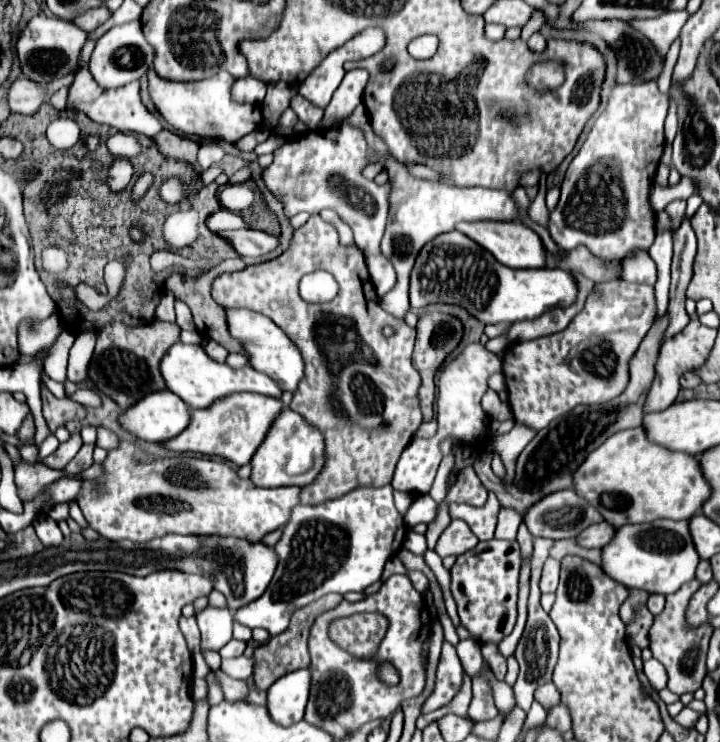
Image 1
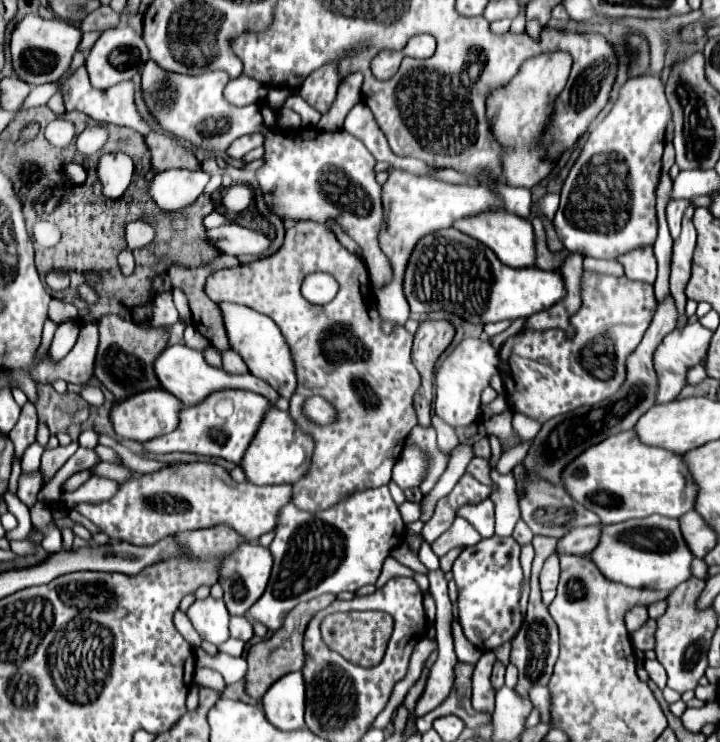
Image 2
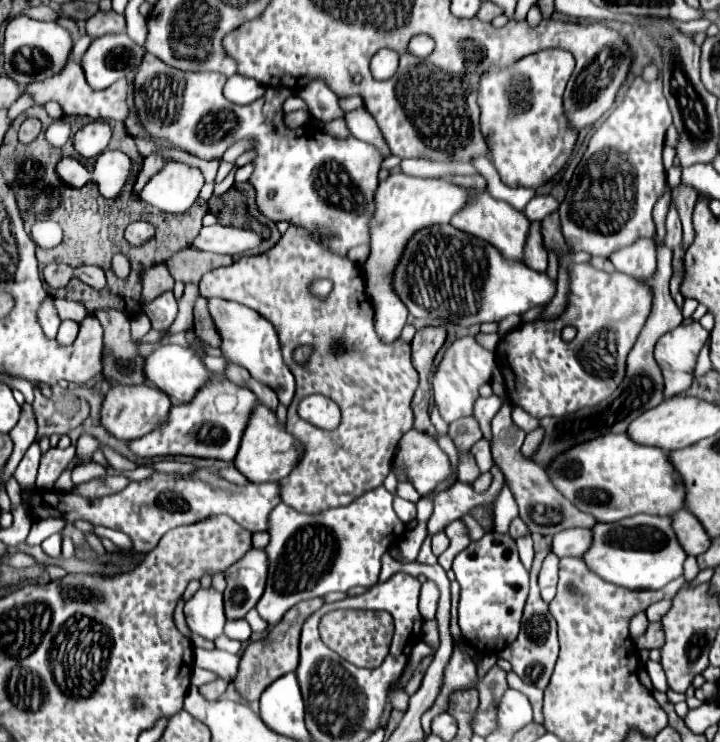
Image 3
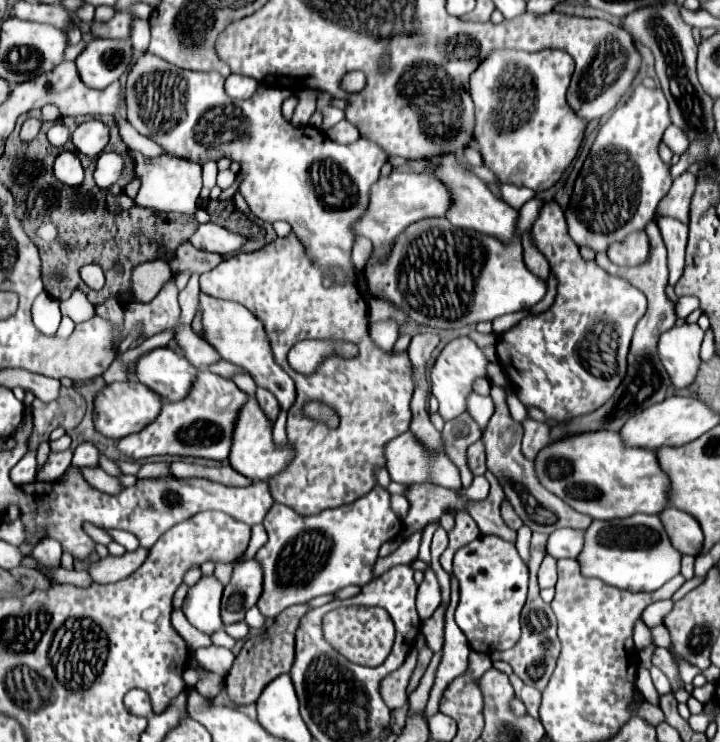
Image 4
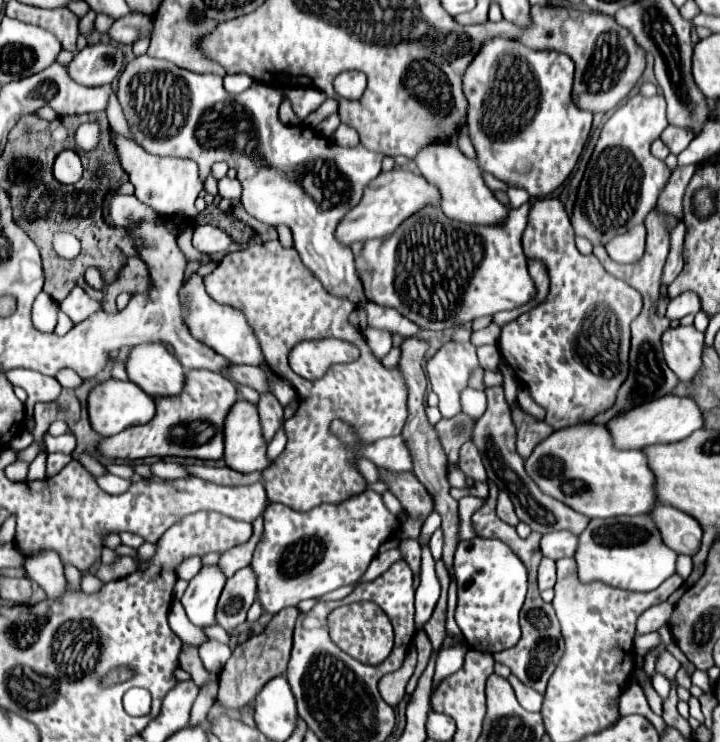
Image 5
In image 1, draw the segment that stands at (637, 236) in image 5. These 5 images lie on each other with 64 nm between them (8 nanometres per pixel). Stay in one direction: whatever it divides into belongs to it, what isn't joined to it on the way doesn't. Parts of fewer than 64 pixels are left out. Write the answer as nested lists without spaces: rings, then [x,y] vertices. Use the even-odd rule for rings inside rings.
[[[644,250],[644,252],[638,252],[638,256],[628,256],[622,260],[622,278],[628,280],[628,282],[644,282],[644,284],[650,284],[654,286],[656,282],[656,264],[654,260],[650,258],[650,254]]]

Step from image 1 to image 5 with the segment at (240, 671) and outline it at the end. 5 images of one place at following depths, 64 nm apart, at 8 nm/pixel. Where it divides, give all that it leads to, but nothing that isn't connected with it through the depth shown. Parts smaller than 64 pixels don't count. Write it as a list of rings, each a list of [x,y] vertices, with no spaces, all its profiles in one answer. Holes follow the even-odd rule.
[[[206,640],[200,644],[200,660],[202,664],[208,668],[208,672],[218,674],[220,668],[226,664],[226,660],[230,658],[230,646],[218,640]]]

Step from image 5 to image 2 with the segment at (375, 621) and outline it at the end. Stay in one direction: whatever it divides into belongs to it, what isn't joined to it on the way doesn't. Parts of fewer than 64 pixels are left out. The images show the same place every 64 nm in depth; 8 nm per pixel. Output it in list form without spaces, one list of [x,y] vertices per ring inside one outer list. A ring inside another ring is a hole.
[[[338,612],[330,614],[322,620],[322,638],[324,642],[336,650],[346,660],[358,666],[376,666],[382,662],[386,652],[386,644],[390,640],[390,632],[394,628],[394,620],[384,612]]]

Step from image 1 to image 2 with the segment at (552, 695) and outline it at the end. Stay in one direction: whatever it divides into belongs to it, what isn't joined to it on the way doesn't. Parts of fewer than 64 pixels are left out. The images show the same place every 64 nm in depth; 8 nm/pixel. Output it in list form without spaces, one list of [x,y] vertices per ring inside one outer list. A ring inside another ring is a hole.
[[[534,686],[528,690],[528,696],[534,704],[534,708],[540,712],[540,722],[548,722],[550,714],[548,714],[548,688],[546,686]]]

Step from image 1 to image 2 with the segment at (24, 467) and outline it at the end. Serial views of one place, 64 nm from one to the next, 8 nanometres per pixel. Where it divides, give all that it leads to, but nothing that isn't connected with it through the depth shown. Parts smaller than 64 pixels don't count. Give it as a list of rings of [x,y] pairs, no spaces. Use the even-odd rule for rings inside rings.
[[[32,472],[32,474],[20,474],[20,482],[18,482],[18,498],[26,504],[26,506],[34,506],[36,504],[36,494],[42,488],[42,476],[40,472]]]

